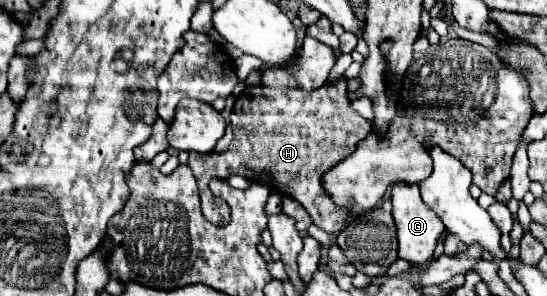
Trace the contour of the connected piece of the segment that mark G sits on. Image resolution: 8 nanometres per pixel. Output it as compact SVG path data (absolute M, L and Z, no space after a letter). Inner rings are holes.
M395 184L391 192L393 202L393 218L397 224L397 238L399 238L399 258L411 264L425 264L431 260L433 250L437 246L437 238L445 232L441 218L421 200L421 192L417 184Z

